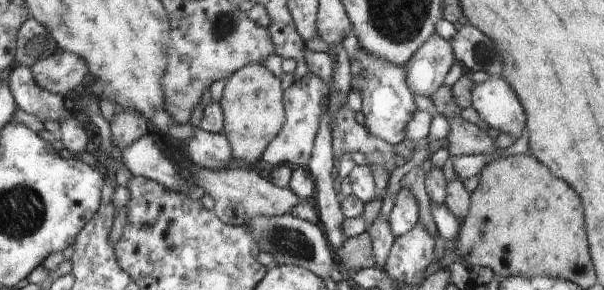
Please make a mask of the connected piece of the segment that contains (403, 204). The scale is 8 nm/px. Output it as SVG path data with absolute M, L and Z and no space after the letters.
M400 187L395 205L389 214L389 225L394 237L406 235L418 223L418 201L408 187Z

